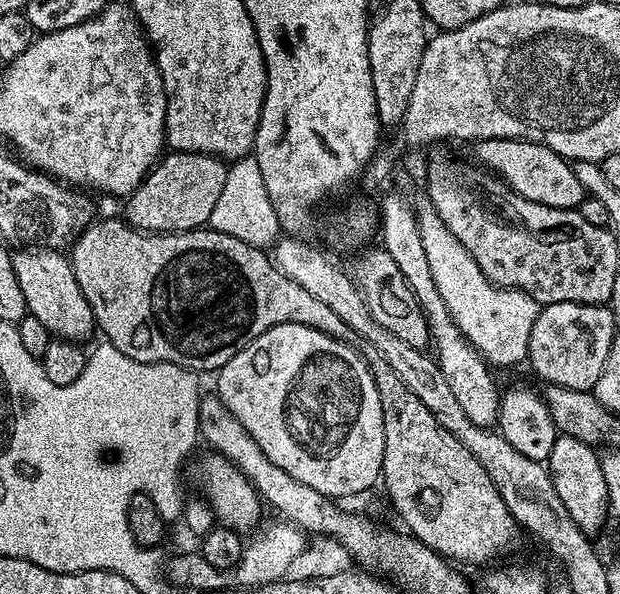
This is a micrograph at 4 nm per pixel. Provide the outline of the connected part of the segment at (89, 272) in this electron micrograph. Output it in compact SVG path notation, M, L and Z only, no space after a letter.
M119 219L120 221L100 220L93 220L92 224L87 225L80 232L80 236L72 242L70 260L74 271L74 279L78 283L78 287L82 287L82 295L86 295L86 303L90 303L99 332L102 331L108 336L105 337L107 344L118 347L118 351L122 351L122 355L126 355L138 363L162 363L165 361L166 363L179 365L181 369L189 371L201 371L200 369L219 371L227 361L234 359L234 355L238 355L238 351L245 349L254 339L258 339L258 335L262 335L266 331L270 331L270 327L278 327L282 323L305 325L311 329L322 331L327 337L334 337L337 341L350 343L352 348L368 364L368 370L372 372L372 378L374 379L374 387L378 387L378 403L382 403L382 419L384 420L382 486L384 485L385 491L388 492L388 497L392 500L392 505L396 508L396 513L400 516L401 523L405 525L403 528L417 541L424 545L429 545L441 557L452 563L469 561L472 565L485 564L484 566L487 566L489 563L496 563L504 559L499 559L499 557L506 556L519 543L520 537L522 538L520 525L514 519L514 515L510 515L506 503L502 503L502 495L498 495L498 487L491 481L490 475L486 475L486 467L482 467L482 463L478 463L478 459L474 459L474 455L470 455L470 451L466 451L466 447L462 447L462 443L458 443L458 439L454 439L454 435L450 435L450 431L446 431L446 427L442 427L438 423L438 419L434 419L434 415L430 415L426 403L422 403L422 399L418 399L418 395L414 395L414 391L410 391L410 387L406 387L406 383L402 383L402 379L398 379L394 367L390 367L390 363L386 363L386 359L382 359L382 351L375 349L374 343L358 337L350 326L342 323L342 318L328 304L322 303L322 299L316 298L315 295L310 295L310 291L306 291L306 287L302 287L299 283L294 283L294 279L287 277L281 269L277 269L273 258L263 248L256 248L250 243L243 242L242 239L222 234L218 230L209 227L187 229L184 233L150 233L143 229L132 228L127 220L124 219Z

